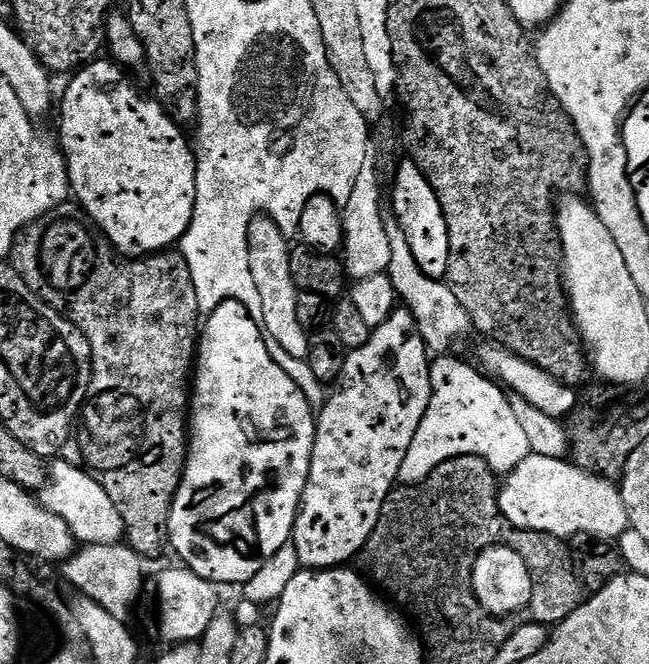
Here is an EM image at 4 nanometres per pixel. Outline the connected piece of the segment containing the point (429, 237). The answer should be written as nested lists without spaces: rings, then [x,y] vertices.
[[[404,158],[396,168],[396,185],[392,188],[392,208],[396,221],[406,234],[406,242],[410,242],[410,254],[414,254],[418,270],[422,270],[422,274],[435,280],[444,280],[448,275],[450,262],[450,234],[446,230],[446,218],[442,214],[442,206],[430,182],[411,158]]]

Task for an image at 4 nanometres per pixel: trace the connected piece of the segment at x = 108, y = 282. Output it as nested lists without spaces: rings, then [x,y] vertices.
[[[75,211],[69,216],[60,216],[61,214],[41,216],[39,220],[25,226],[12,243],[10,263],[12,269],[24,279],[26,286],[30,286],[32,292],[35,292],[41,300],[45,300],[51,308],[61,312],[74,326],[78,326],[78,330],[82,330],[92,351],[92,381],[80,406],[78,423],[68,441],[64,443],[62,459],[68,464],[73,464],[75,468],[83,468],[90,478],[94,478],[94,482],[98,482],[98,486],[102,486],[102,490],[106,490],[106,494],[110,494],[110,502],[114,502],[124,523],[126,544],[129,548],[132,548],[141,558],[160,556],[164,548],[166,552],[169,547],[168,519],[176,492],[180,488],[180,479],[184,476],[184,461],[188,458],[190,381],[194,376],[194,361],[198,355],[198,325],[202,320],[198,294],[194,290],[194,278],[190,278],[190,266],[179,251],[165,250],[143,258],[125,258],[117,253],[111,242],[104,237],[103,232],[83,211]]]

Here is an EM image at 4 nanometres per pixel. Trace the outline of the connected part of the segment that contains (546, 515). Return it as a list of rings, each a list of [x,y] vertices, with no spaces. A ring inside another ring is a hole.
[[[529,454],[525,460],[518,462],[513,472],[503,477],[499,489],[500,513],[512,523],[513,528],[519,528],[521,532],[545,532],[548,536],[561,538],[583,534],[612,542],[617,539],[615,536],[622,535],[624,531],[627,533],[630,528],[619,487],[613,481],[583,472],[567,459],[542,458]]]

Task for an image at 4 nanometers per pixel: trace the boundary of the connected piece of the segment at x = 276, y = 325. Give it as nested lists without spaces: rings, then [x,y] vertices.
[[[261,214],[253,218],[248,231],[248,257],[250,274],[254,274],[254,286],[258,286],[258,299],[262,302],[262,318],[259,323],[267,339],[277,349],[280,347],[286,355],[293,356],[293,361],[304,362],[308,359],[309,333],[298,322],[298,289],[290,274],[292,252],[288,244],[289,237],[269,216]]]

